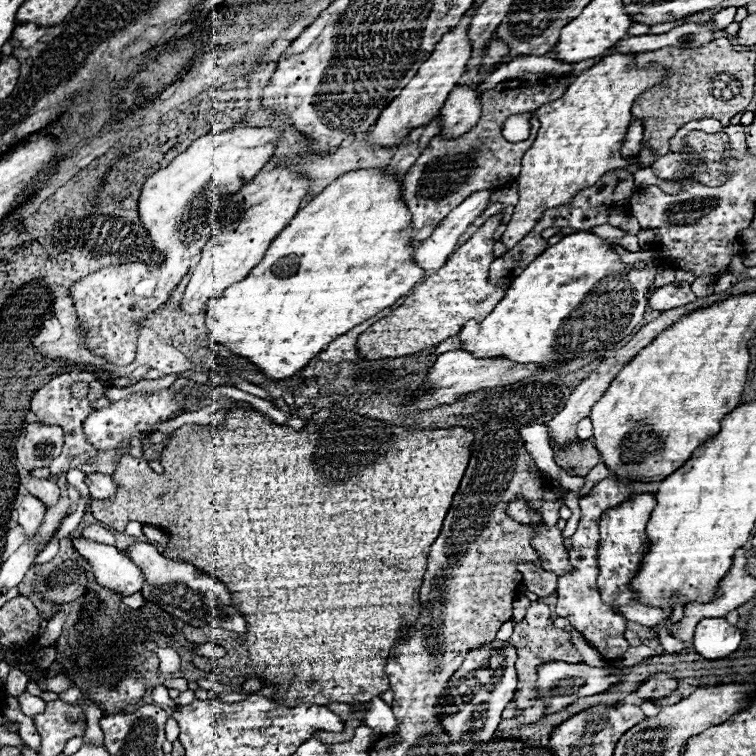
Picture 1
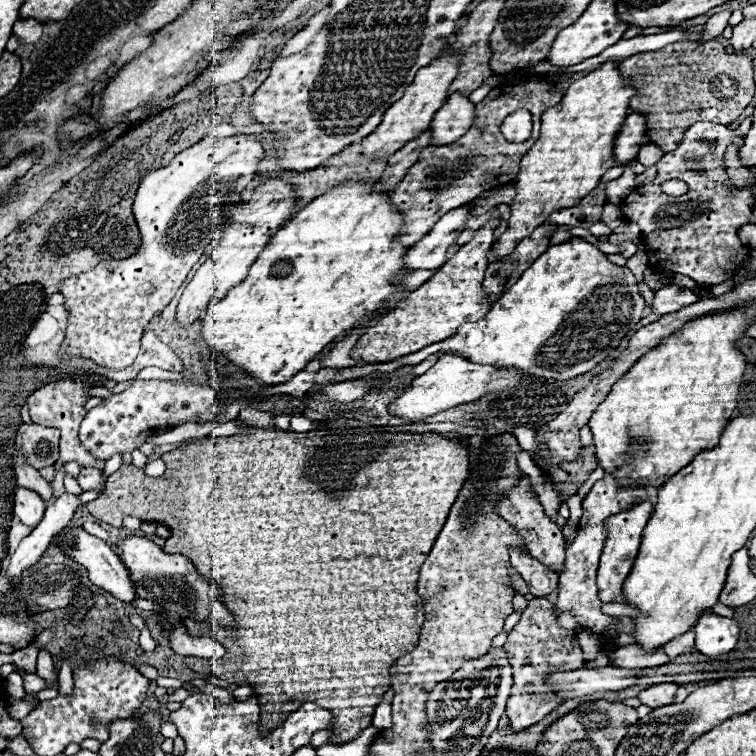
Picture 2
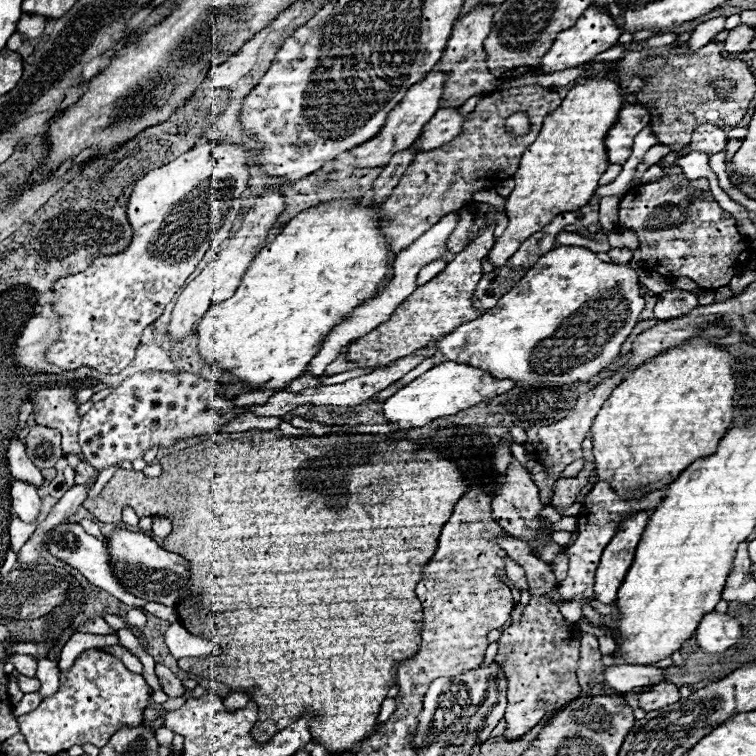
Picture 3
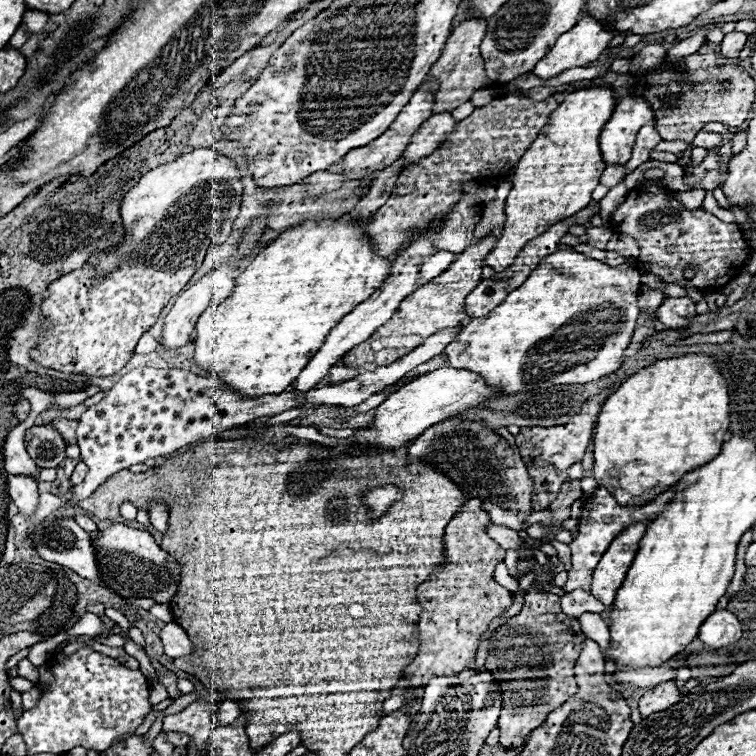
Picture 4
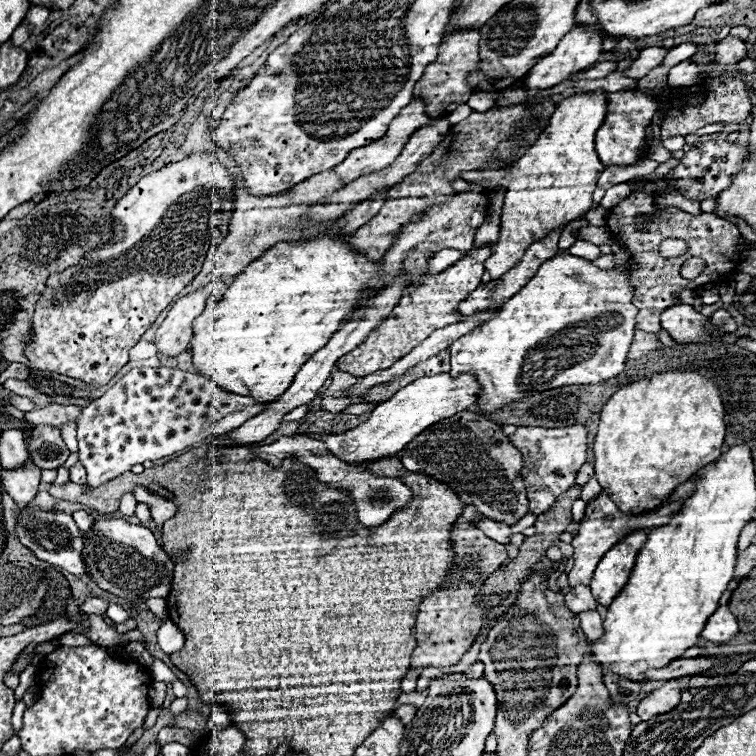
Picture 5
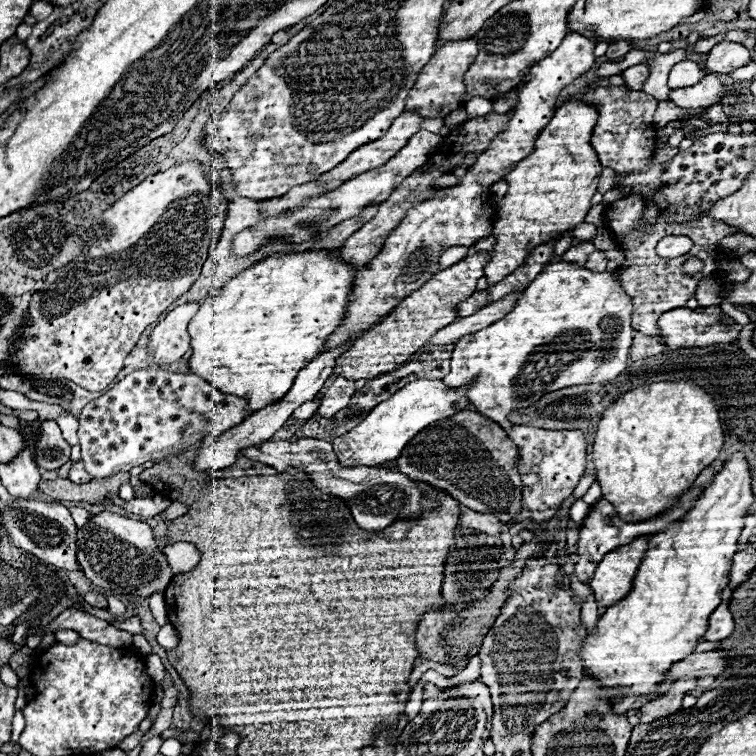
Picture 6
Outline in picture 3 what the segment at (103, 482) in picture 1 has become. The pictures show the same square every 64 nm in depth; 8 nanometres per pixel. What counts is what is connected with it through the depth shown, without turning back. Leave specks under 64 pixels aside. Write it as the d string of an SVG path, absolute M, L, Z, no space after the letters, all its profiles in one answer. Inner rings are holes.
M80 462L78 464L78 468L76 468L76 478L74 478L74 482L76 484L86 484L90 478L94 478L96 476L96 470L90 466L90 464L86 464L86 462Z

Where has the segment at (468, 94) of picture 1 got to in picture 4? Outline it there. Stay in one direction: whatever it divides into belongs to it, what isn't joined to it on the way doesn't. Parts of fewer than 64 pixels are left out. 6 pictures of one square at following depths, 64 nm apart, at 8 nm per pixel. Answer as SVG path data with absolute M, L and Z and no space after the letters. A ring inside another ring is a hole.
M434 114L430 120L424 122L424 126L418 128L418 134L412 136L410 144L406 146L402 158L404 158L404 166L400 172L404 172L408 166L416 164L420 158L426 158L432 154L434 148L438 148L446 136L454 130L456 122L452 118L452 114Z

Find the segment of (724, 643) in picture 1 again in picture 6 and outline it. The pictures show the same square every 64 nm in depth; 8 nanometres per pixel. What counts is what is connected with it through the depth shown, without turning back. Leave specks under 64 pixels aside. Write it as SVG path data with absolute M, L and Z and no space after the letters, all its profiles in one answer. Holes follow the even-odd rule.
M722 602L710 616L710 626L708 632L704 634L704 640L708 642L720 642L724 638L728 638L734 630L734 622L732 622L732 614L728 610L728 602Z

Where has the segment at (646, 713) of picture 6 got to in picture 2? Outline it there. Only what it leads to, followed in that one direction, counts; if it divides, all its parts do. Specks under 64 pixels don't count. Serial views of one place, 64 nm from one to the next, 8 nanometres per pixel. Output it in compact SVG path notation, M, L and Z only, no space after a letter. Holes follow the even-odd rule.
M654 684L648 690L642 690L638 694L638 698L644 706L650 706L650 708L668 706L670 702L674 702L676 690L678 690L678 686L674 686L674 684Z

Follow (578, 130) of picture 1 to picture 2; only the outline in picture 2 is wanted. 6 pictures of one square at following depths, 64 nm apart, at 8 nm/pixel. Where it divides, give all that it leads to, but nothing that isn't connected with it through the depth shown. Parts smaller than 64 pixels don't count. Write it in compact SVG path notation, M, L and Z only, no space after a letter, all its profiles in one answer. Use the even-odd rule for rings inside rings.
M606 62L570 84L562 102L542 114L540 138L522 156L520 172L514 180L516 196L510 202L508 230L492 246L498 260L510 256L522 238L528 238L530 232L548 220L548 214L576 206L598 186L598 180L608 168L630 167L636 174L645 171L637 160L618 163L612 154L616 132L628 114L630 96L634 96L634 88L624 86L624 78L618 74L618 62Z

